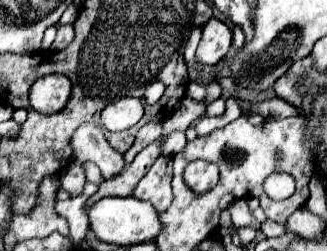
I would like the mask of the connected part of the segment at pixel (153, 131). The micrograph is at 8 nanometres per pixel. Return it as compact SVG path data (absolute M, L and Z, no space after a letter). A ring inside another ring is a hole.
M148 123L148 125L144 125L144 127L138 131L138 135L136 135L134 145L124 153L124 161L126 161L126 163L132 163L132 159L134 159L146 145L150 145L154 139L158 139L160 133L162 133L162 125L160 125L160 123Z

